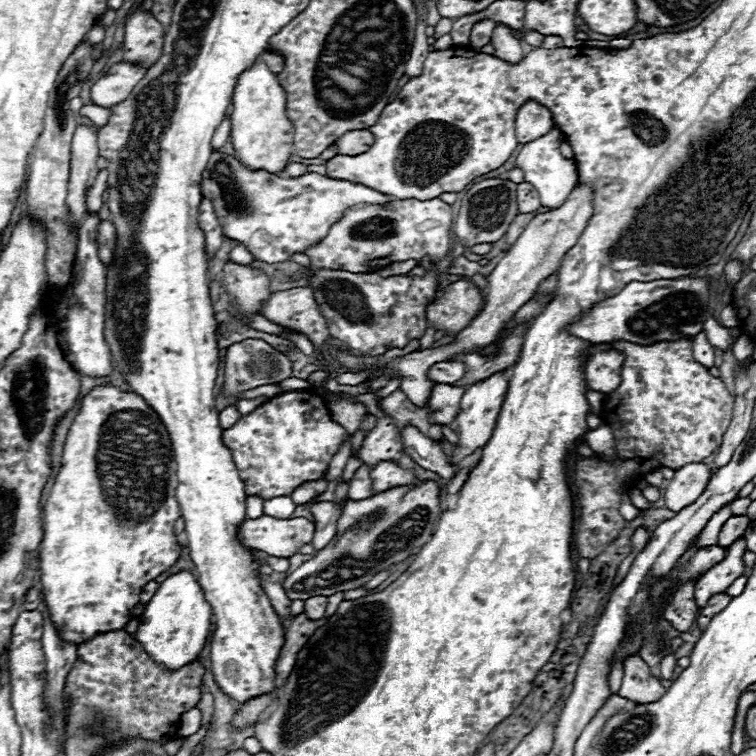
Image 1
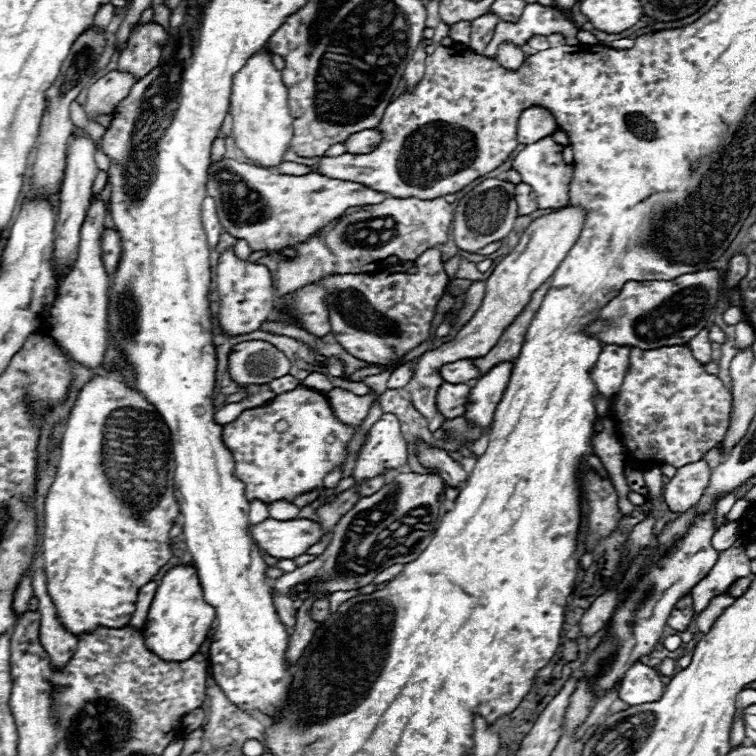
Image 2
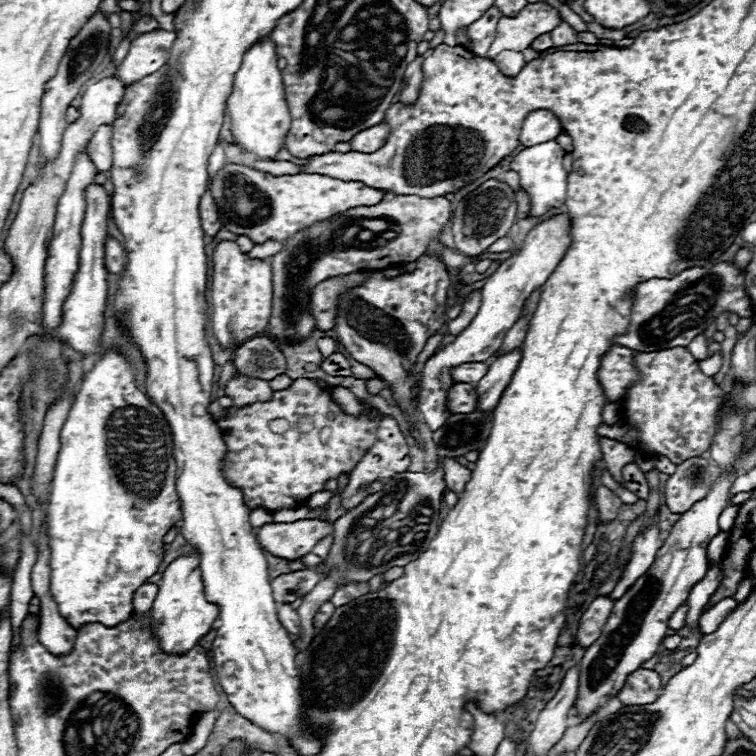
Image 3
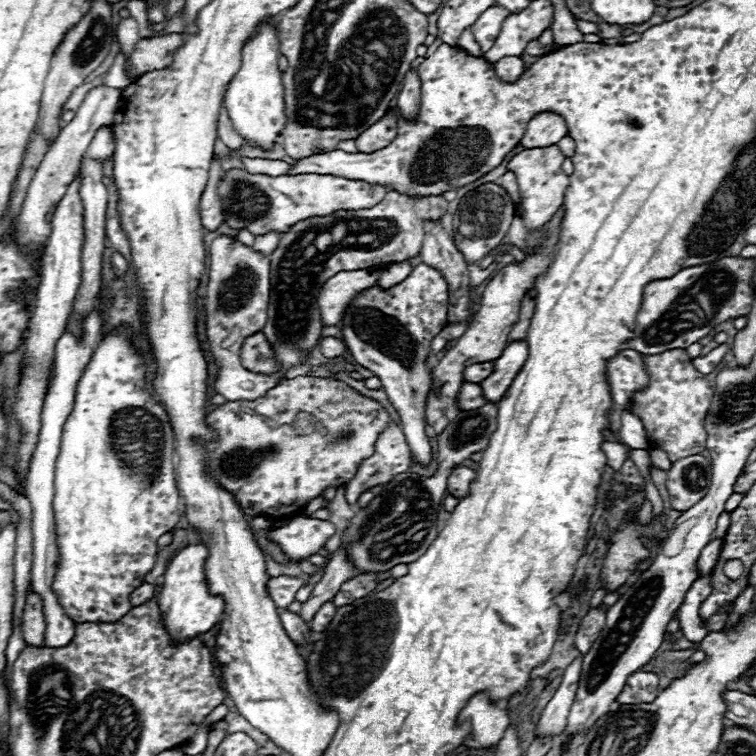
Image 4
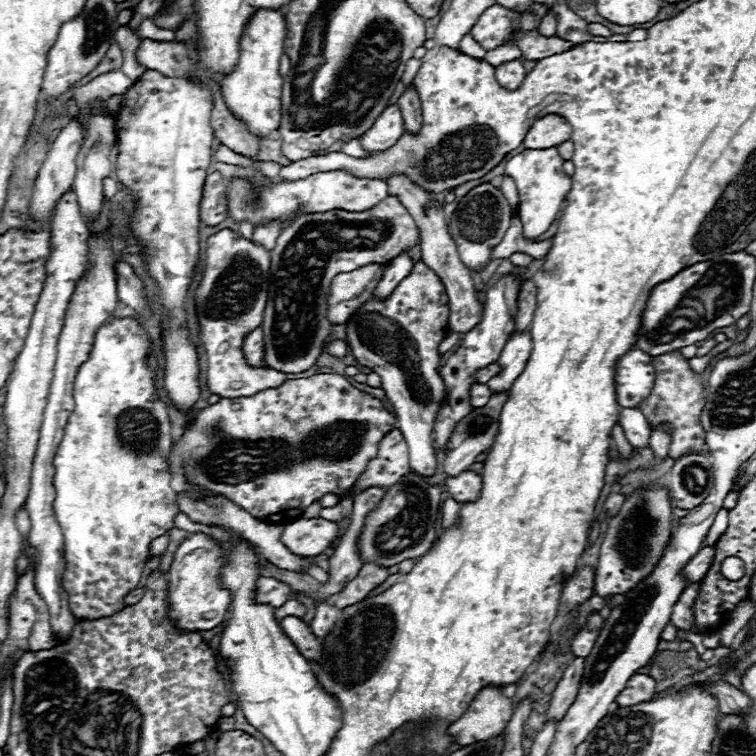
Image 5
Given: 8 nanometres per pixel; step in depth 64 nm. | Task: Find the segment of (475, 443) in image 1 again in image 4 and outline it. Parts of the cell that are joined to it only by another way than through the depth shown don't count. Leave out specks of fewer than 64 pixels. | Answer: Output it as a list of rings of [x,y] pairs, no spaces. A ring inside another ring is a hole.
[[[524,340],[512,342],[504,348],[500,358],[494,360],[492,374],[480,382],[486,402],[498,402],[504,396],[504,392],[510,388],[512,380],[520,372],[522,364],[526,362],[526,356],[528,356],[528,346]]]

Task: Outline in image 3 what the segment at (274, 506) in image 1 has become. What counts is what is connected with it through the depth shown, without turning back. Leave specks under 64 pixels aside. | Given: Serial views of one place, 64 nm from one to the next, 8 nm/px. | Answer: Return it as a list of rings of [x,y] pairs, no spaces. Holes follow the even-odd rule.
[[[282,508],[282,510],[274,510],[272,512],[276,516],[278,522],[294,522],[294,520],[302,520],[308,518],[308,508]]]

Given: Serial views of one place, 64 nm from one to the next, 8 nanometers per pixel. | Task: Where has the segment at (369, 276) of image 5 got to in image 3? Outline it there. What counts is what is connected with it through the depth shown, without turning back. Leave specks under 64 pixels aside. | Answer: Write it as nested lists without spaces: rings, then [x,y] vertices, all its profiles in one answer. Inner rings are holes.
[[[354,272],[348,276],[338,276],[320,282],[316,288],[310,292],[310,314],[316,320],[316,330],[332,330],[334,328],[334,318],[336,318],[336,302],[338,294],[344,292],[350,286],[358,286],[366,278],[370,278],[372,272]]]

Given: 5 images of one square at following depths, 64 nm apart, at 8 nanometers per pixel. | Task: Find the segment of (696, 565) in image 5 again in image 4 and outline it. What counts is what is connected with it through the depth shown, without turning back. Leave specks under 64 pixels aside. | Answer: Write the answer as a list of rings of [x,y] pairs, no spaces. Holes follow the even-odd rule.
[[[716,538],[712,540],[704,552],[700,554],[700,560],[698,560],[698,568],[700,568],[700,576],[706,576],[712,572],[712,568],[716,566],[716,560],[720,558],[720,548],[724,544],[724,538]]]

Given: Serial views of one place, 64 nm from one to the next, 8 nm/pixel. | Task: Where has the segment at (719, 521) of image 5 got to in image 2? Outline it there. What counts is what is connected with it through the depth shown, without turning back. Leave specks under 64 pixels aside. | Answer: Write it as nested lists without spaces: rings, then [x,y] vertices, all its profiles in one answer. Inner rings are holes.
[[[736,500],[736,504],[732,506],[732,510],[728,512],[728,518],[726,518],[726,522],[730,522],[730,520],[740,520],[746,512],[748,512],[748,508],[750,508],[752,504],[748,502],[748,500]]]

